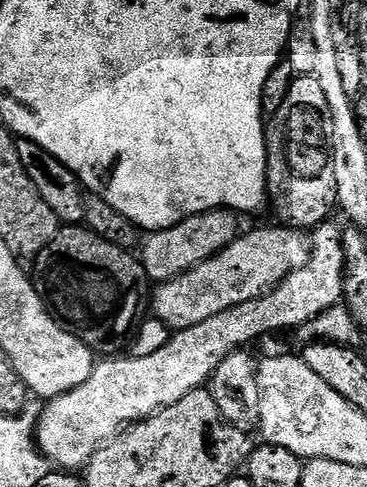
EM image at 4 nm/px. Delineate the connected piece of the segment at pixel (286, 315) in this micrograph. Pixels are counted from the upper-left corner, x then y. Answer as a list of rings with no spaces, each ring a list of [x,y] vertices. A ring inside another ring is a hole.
[[[324,222],[310,233],[309,243],[311,256],[297,270],[293,270],[282,282],[276,284],[269,292],[253,298],[249,302],[241,302],[241,306],[229,306],[229,310],[221,310],[221,314],[213,314],[213,318],[205,318],[205,322],[197,322],[197,326],[178,329],[170,340],[145,358],[135,358],[128,355],[125,360],[107,358],[96,363],[94,370],[73,390],[64,396],[56,396],[50,401],[48,408],[42,409],[37,425],[37,447],[52,465],[63,470],[83,470],[87,463],[97,454],[99,448],[110,443],[128,426],[146,420],[163,408],[173,406],[173,402],[181,402],[185,394],[204,387],[210,381],[214,372],[225,358],[238,351],[246,349],[247,344],[267,336],[270,332],[287,332],[298,330],[317,318],[325,310],[336,307],[343,300],[343,277],[347,259],[343,253],[343,233],[340,225],[335,222]]]

